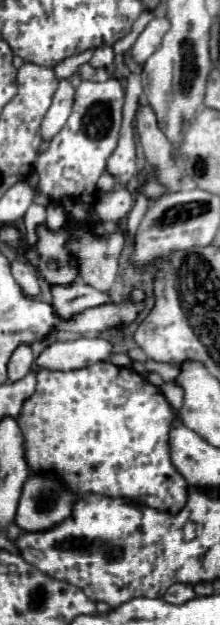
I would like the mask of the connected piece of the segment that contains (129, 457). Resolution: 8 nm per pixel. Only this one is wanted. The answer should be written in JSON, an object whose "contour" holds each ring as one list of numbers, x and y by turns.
{"contour":[[94,363,78,371,38,371,36,393,24,403,18,417,26,437,26,459,30,471,56,471,76,495,98,493,126,497,160,511,180,511,188,497,188,483,174,469,168,449,168,431,174,409,162,391,128,367]]}

